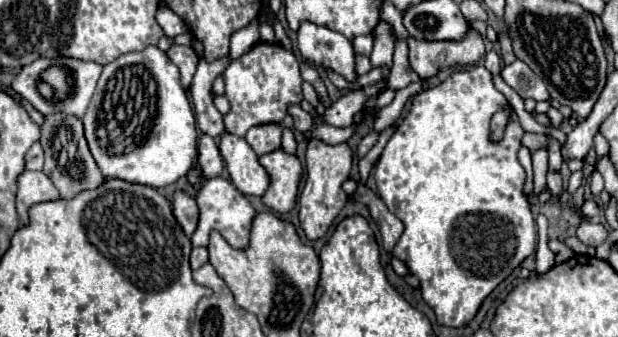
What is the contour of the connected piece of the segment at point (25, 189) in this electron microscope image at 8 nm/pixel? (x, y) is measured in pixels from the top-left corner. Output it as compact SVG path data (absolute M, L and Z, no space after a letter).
M24 170L18 176L18 194L16 194L16 208L22 224L28 224L28 206L44 200L56 200L60 194L52 180L44 172Z

